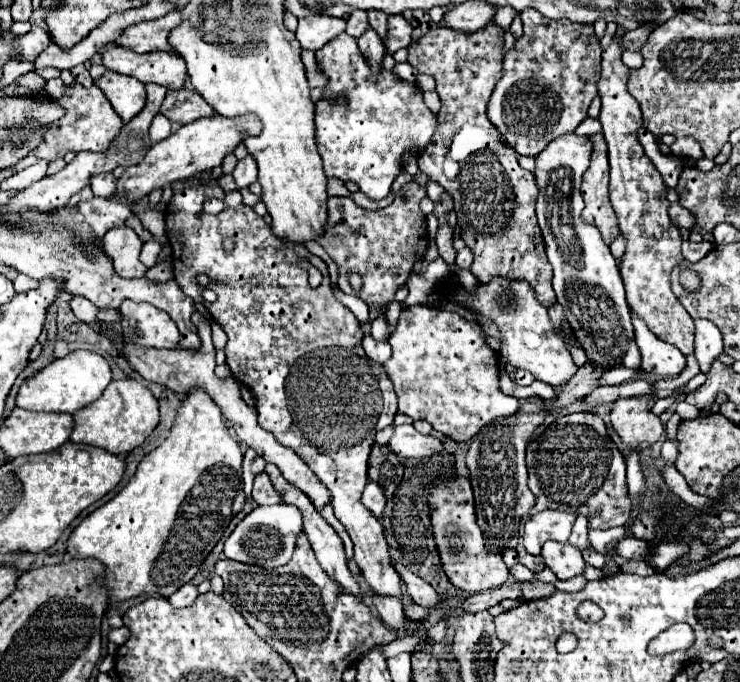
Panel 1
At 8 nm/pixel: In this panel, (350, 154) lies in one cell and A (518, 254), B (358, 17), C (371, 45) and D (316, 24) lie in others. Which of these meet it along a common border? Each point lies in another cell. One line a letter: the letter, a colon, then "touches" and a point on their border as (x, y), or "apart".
A: touches (431, 135)
B: touches (350, 35)
C: touches (366, 57)
D: touches (329, 40)

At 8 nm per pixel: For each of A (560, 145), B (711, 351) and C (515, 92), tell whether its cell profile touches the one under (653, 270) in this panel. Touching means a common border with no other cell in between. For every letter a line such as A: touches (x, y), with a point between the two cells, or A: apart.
A: touches (623, 286)
B: touches (693, 335)
C: touches (600, 72)

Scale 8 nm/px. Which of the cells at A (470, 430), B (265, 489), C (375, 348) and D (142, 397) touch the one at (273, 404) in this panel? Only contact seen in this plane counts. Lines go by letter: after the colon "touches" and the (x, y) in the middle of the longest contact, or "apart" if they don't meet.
A: touches (393, 386)
B: apart
C: touches (364, 349)
D: apart

